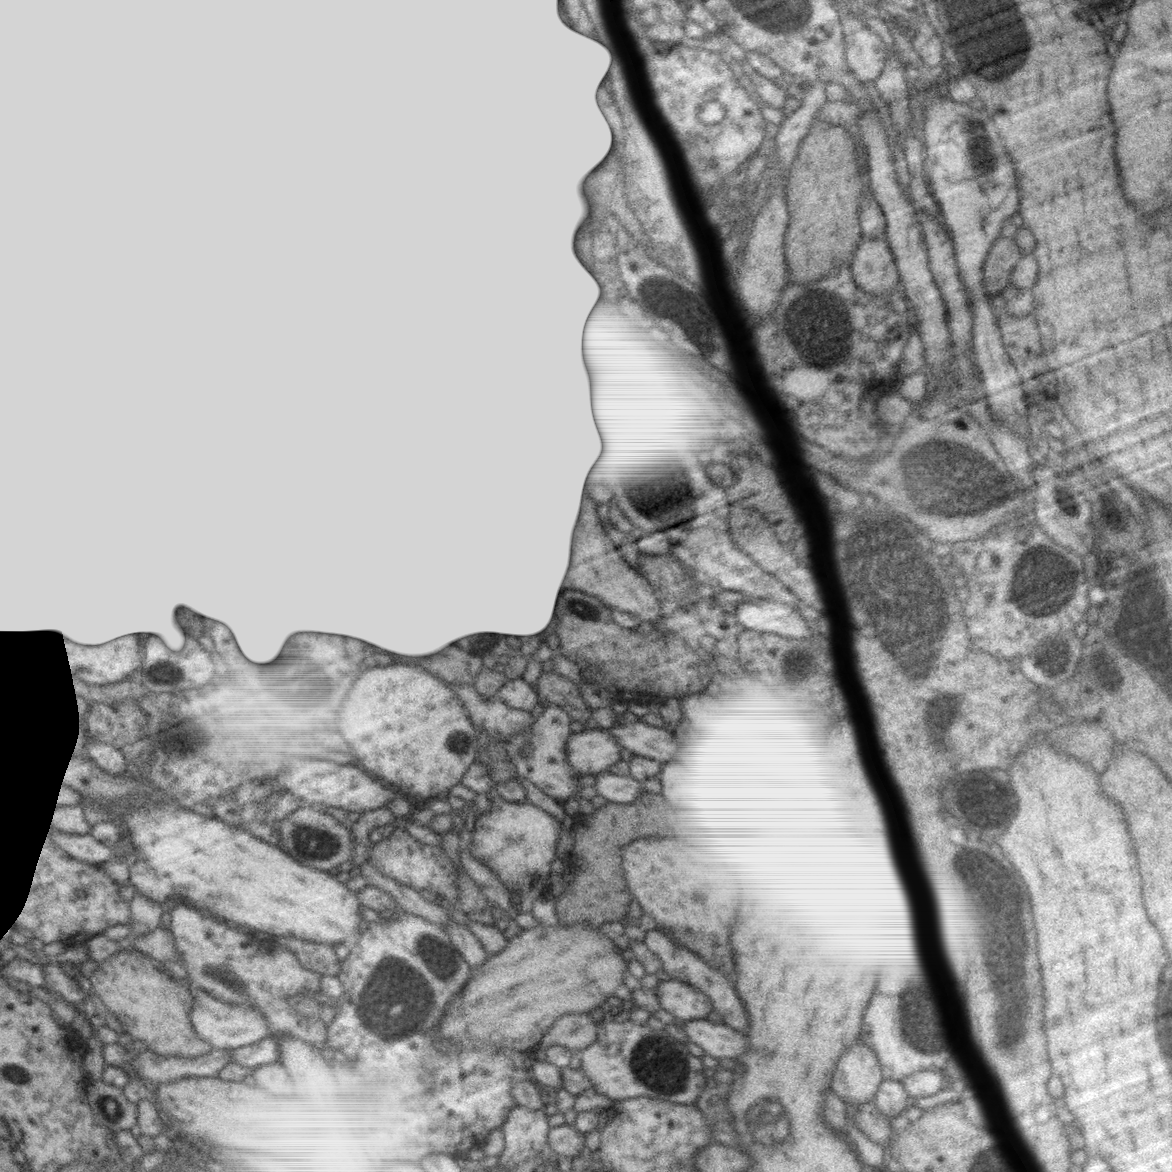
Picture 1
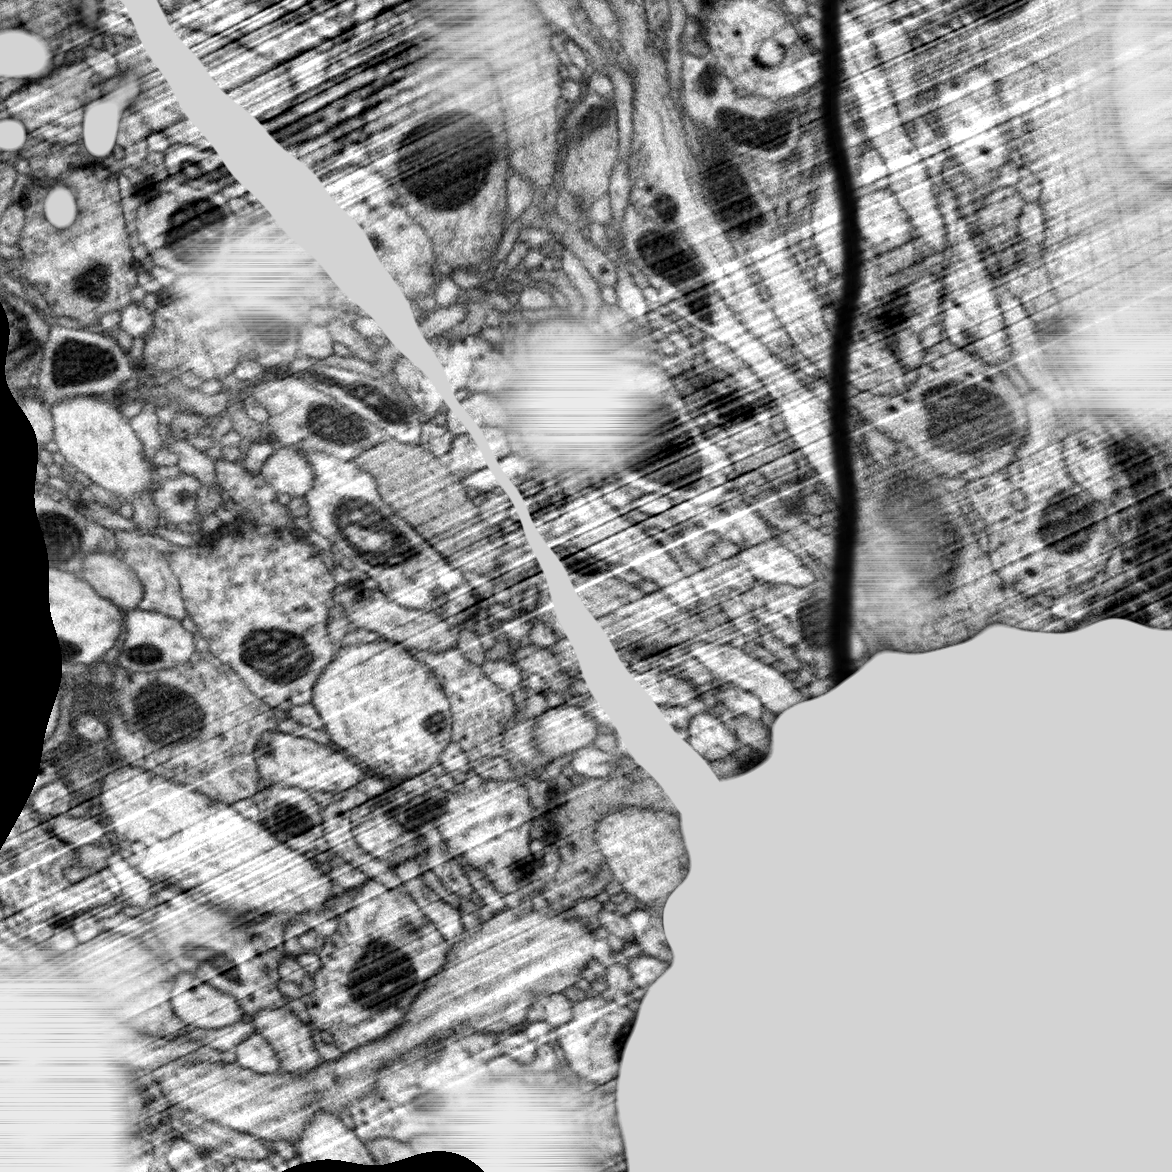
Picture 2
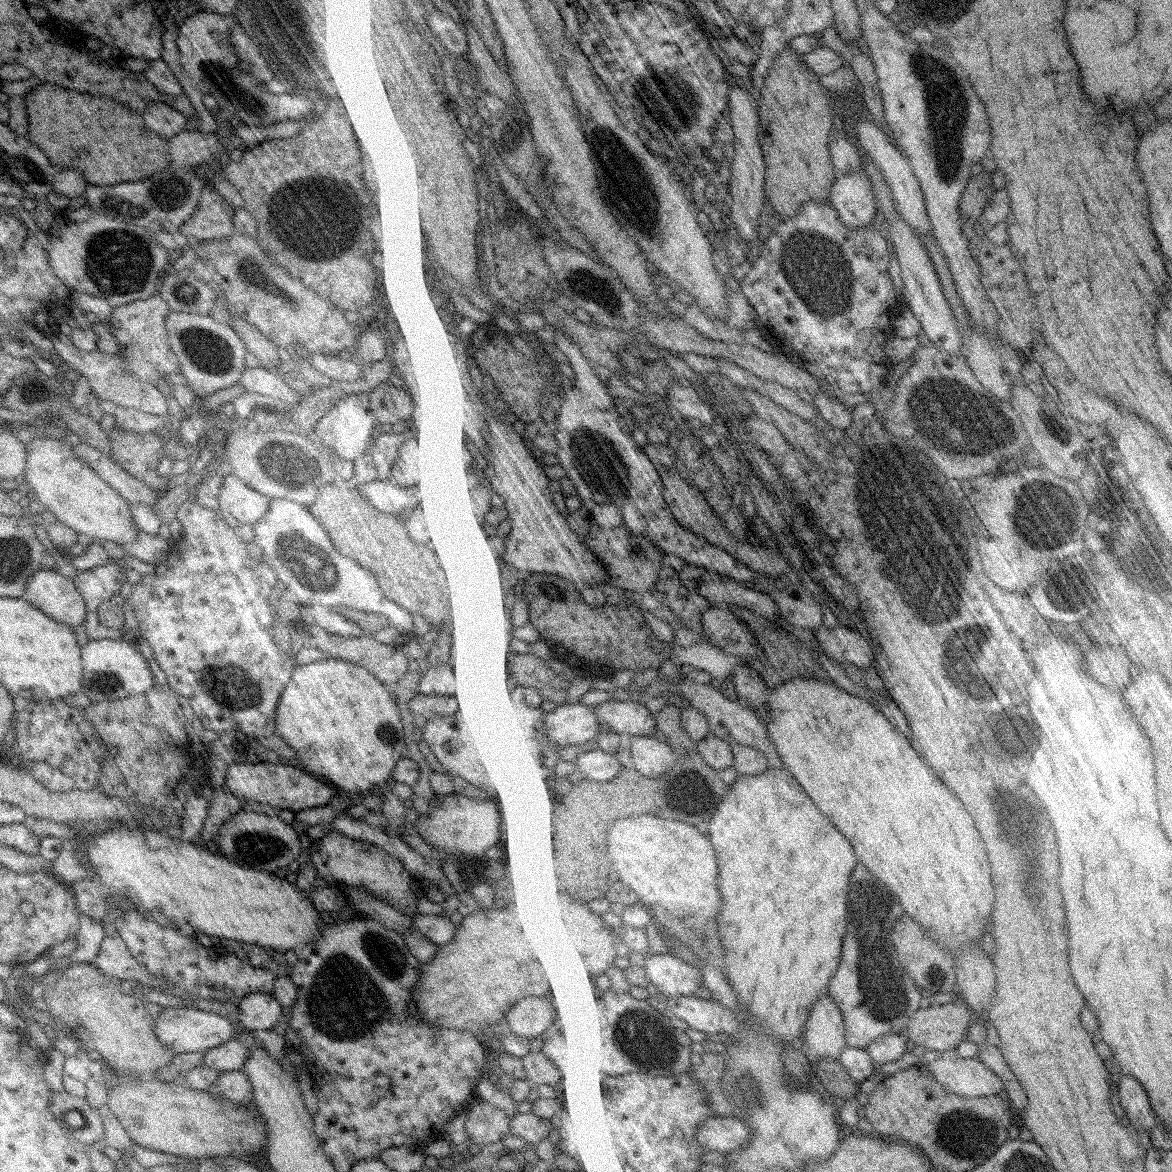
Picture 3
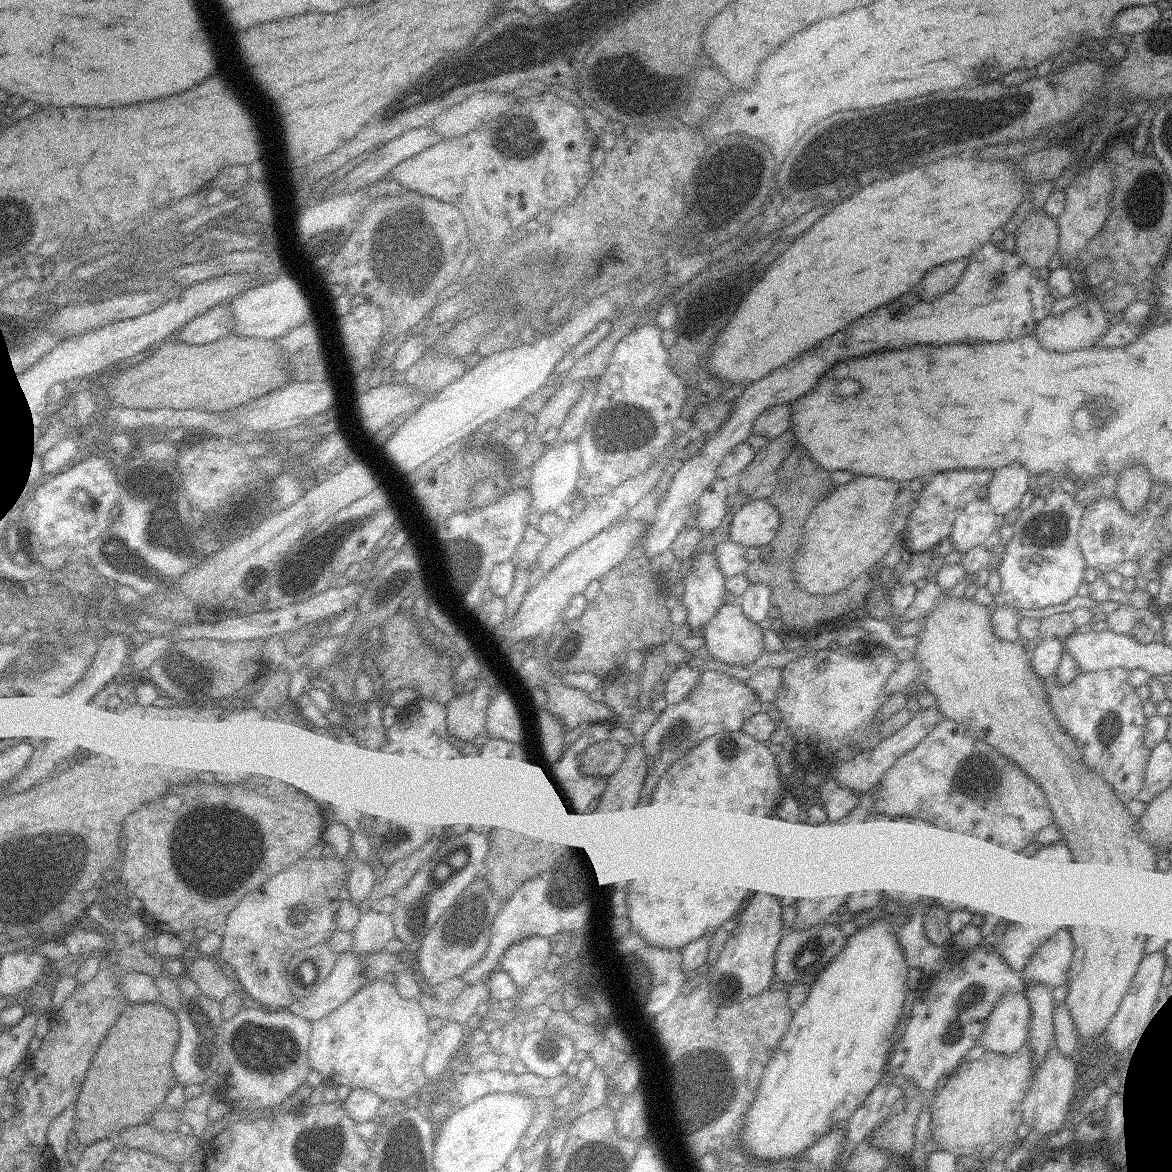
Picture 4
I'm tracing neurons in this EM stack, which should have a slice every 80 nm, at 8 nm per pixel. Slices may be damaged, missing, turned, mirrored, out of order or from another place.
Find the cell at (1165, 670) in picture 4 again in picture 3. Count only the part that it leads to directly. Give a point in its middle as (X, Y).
(485, 1126)

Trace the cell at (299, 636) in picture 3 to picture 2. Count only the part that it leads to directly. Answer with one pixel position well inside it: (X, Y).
(421, 629)

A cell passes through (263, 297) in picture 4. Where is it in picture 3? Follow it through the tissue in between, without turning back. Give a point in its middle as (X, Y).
(852, 200)

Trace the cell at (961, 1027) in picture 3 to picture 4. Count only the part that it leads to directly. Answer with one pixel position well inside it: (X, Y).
(1036, 241)

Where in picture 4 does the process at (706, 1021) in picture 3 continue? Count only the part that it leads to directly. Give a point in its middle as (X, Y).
(1006, 488)

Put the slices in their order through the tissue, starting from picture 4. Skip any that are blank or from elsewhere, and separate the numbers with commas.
4, 2, 1, 3

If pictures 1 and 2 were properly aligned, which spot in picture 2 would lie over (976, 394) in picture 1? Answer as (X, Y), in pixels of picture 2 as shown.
(993, 334)

